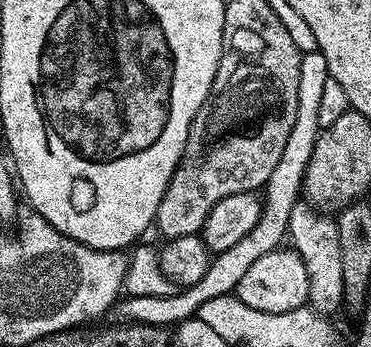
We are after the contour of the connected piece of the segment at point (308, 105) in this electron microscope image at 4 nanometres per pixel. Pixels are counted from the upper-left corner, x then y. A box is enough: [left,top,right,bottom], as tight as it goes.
[115,51,330,328]

